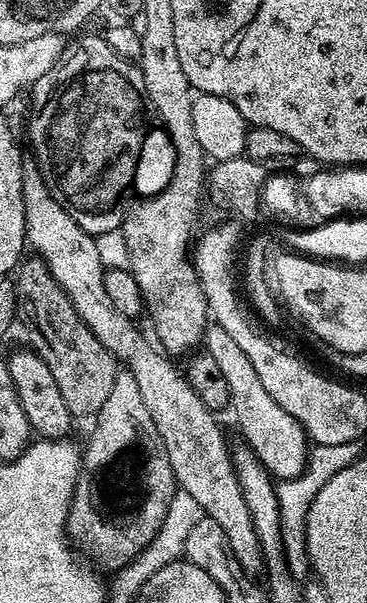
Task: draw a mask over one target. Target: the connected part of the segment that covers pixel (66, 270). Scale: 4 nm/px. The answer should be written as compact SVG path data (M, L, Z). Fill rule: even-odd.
M22 158L21 177L28 246L37 250L34 252L48 265L55 281L59 281L75 305L79 317L83 317L95 337L99 337L101 344L135 377L139 391L143 393L143 401L151 413L151 421L155 421L155 429L159 429L159 437L163 437L178 488L191 493L202 512L223 525L223 533L227 533L231 551L235 553L242 569L250 577L260 576L265 558L255 537L255 525L251 525L251 513L247 513L247 503L243 501L235 465L229 461L229 449L221 436L221 427L217 424L218 416L207 405L203 405L203 401L199 401L199 393L195 393L179 367L177 371L173 364L176 362L158 350L152 342L149 344L141 336L140 329L133 327L134 320L119 313L119 309L111 305L111 297L107 297L105 288L106 268L99 261L96 238L84 231L75 217L71 217L71 213L67 213L67 209L55 201L49 192L49 184L43 181L41 171L32 158Z

